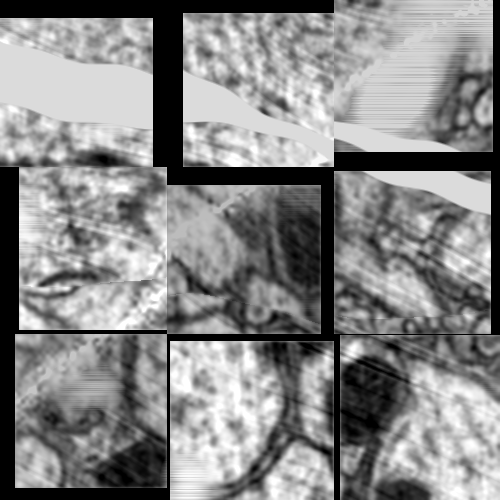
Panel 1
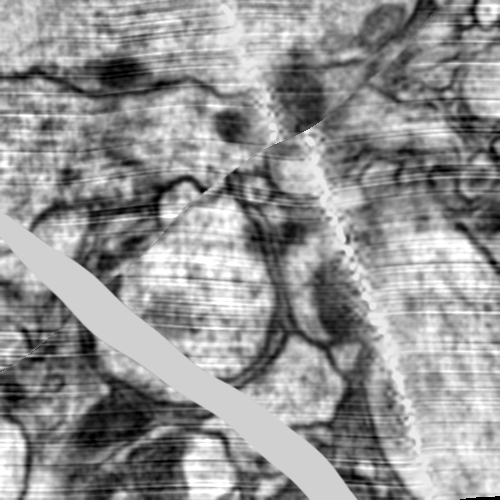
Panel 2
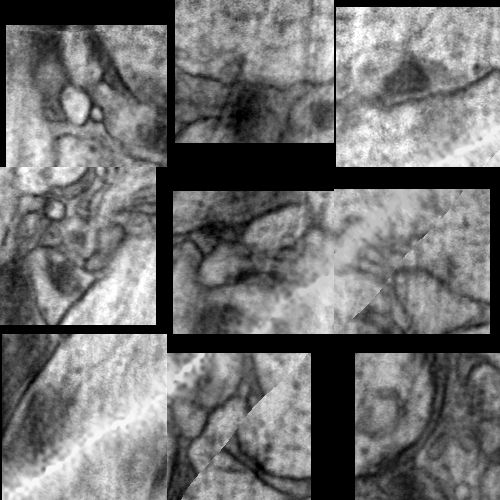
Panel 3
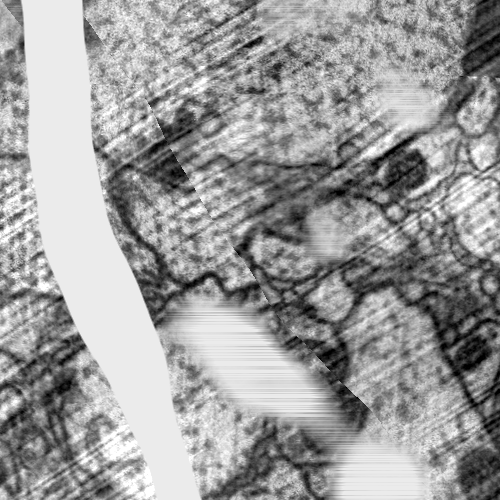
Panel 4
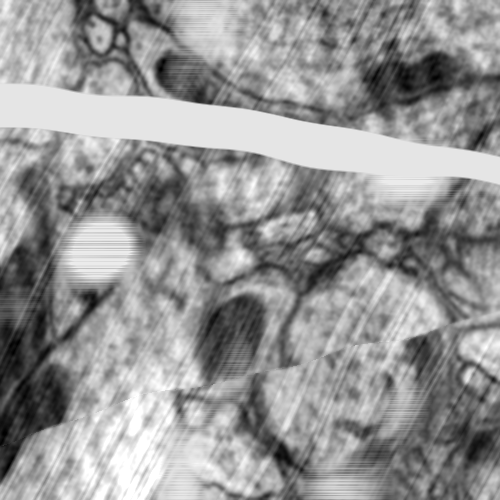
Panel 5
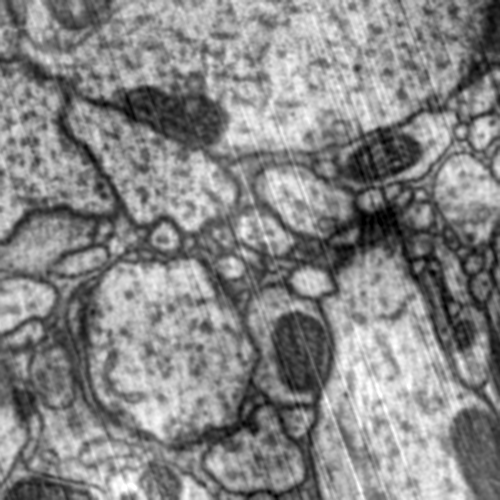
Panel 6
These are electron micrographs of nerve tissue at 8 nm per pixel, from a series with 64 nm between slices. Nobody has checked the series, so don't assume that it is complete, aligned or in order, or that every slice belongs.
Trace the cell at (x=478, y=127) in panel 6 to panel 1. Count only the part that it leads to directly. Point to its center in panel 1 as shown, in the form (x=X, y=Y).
(x=487, y=111)

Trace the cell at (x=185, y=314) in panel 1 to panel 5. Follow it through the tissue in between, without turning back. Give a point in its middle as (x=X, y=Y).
(x=383, y=243)

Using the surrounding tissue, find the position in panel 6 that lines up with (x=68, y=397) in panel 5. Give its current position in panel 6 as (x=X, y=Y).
(x=459, y=437)

